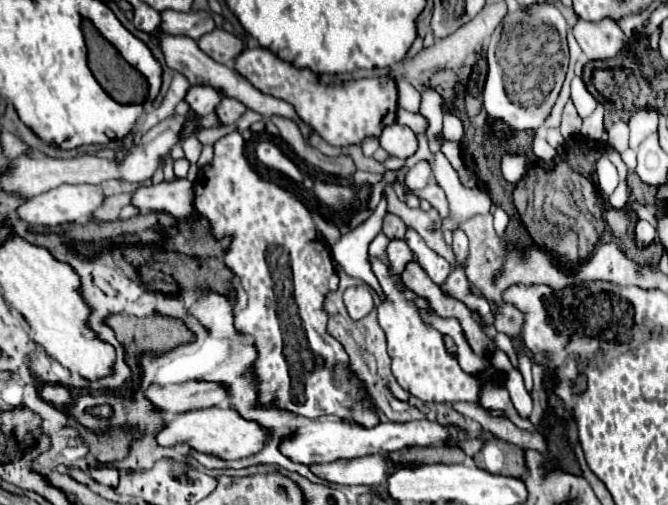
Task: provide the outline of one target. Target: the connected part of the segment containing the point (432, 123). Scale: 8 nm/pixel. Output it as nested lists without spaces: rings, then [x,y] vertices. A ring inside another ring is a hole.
[[[429,89],[421,93],[421,115],[429,119],[429,129],[427,129],[427,139],[435,141],[435,137],[441,133],[441,119],[443,119],[443,99],[437,91]]]

